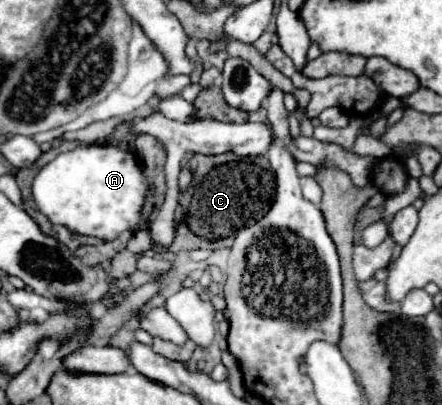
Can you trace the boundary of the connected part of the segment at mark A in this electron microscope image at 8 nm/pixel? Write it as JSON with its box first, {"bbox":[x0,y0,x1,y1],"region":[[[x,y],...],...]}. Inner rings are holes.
{"bbox":[33,145,145,241],"region":[[[89,145],[61,153],[33,179],[35,203],[51,223],[105,241],[113,241],[137,225],[145,193],[145,177],[137,157],[113,145]]]}

